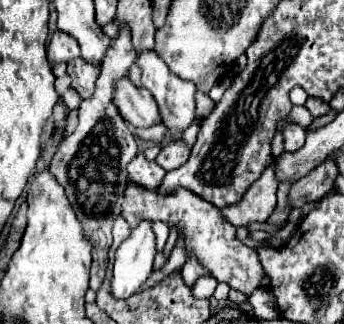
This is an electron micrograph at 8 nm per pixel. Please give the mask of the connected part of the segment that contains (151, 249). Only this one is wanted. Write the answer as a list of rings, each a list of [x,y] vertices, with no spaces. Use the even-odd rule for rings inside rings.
[[[141,221],[137,227],[131,227],[129,237],[115,251],[111,293],[117,299],[133,295],[153,273],[155,255],[153,221]]]

